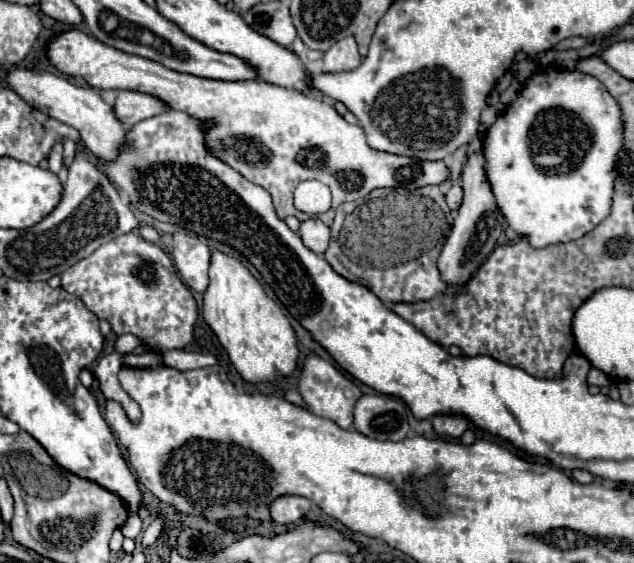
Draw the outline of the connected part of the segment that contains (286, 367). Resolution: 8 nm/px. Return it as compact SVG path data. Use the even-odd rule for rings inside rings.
M212 250L208 276L210 284L204 292L202 316L226 348L240 376L246 382L272 382L280 374L292 374L298 358L294 328L252 272L238 258Z

